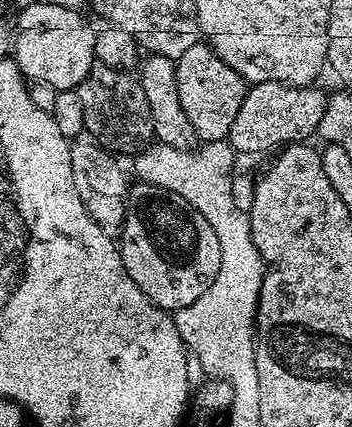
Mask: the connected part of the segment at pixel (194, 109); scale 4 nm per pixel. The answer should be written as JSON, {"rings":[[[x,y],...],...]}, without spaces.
{"rings":[[[199,41],[187,49],[177,59],[176,85],[180,89],[177,106],[192,121],[192,129],[196,129],[199,140],[208,143],[221,143],[232,129],[232,121],[236,121],[236,113],[240,105],[244,105],[244,97],[248,90],[246,80],[232,69],[232,65],[224,62],[205,41]]]}

